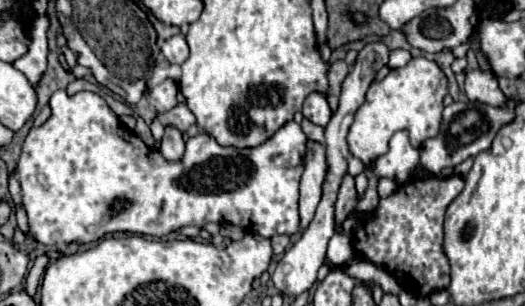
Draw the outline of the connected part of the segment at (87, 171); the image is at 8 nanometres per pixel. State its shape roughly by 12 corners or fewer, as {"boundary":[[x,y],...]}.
{"boundary":[[94,92],[50,98],[16,178],[32,238],[298,232],[306,134],[172,164]]}

